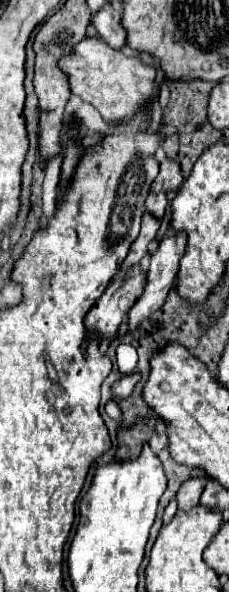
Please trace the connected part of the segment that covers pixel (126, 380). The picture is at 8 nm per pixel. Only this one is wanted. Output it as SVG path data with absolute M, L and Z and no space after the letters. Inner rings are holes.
M130 373L130 375L122 375L114 385L112 385L112 395L116 399L126 399L132 395L134 391L134 385L138 383L140 379L140 373Z

